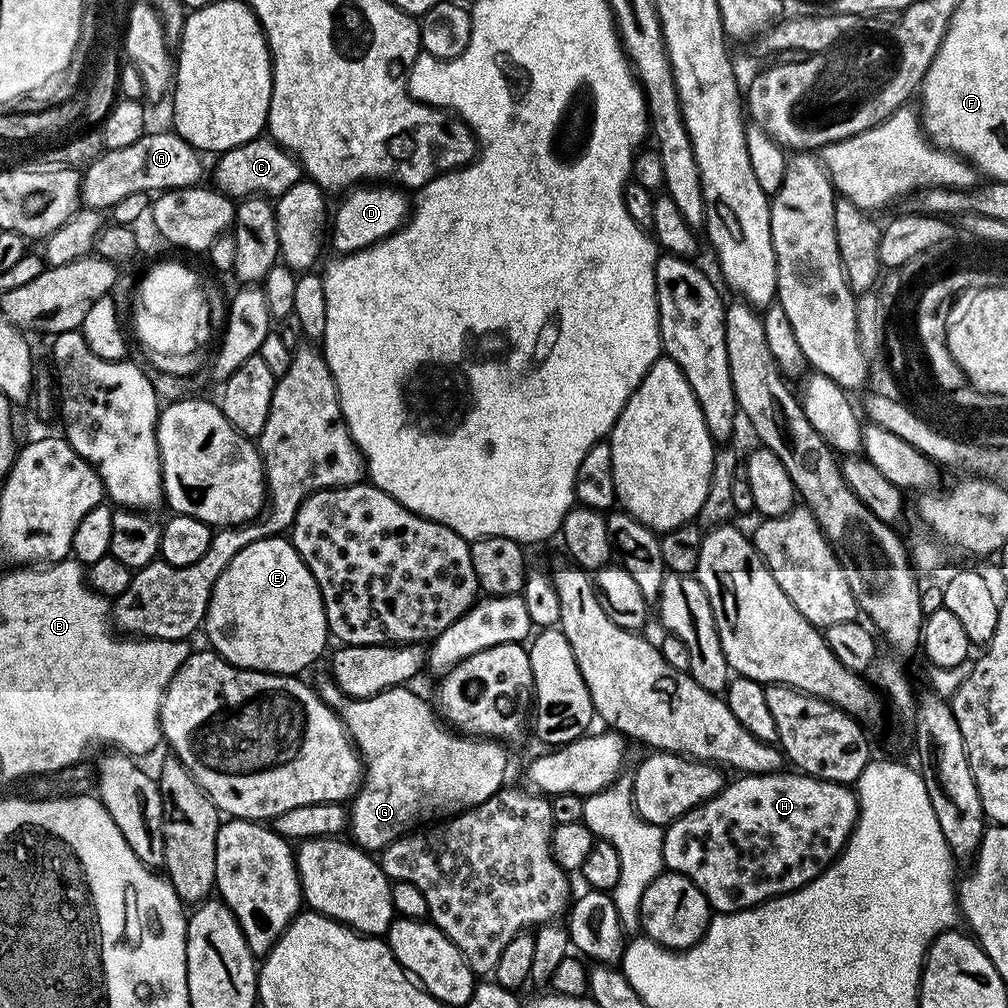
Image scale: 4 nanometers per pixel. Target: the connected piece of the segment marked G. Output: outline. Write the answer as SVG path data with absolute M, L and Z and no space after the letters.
M324 678L324 681L318 684L320 698L328 704L329 708L333 708L340 715L340 721L348 729L348 735L352 737L352 742L356 745L357 752L360 753L362 783L356 795L351 797L350 800L350 833L352 832L353 837L351 836L351 839L356 847L363 848L369 854L379 853L386 845L393 844L397 838L404 835L405 832L413 831L417 826L431 825L441 818L456 816L459 812L465 812L482 802L486 802L486 798L490 798L498 789L505 787L506 784L504 771L508 768L508 756L504 753L505 745L503 743L487 738L473 738L453 730L447 723L442 722L437 709L433 705L431 708L418 693L411 692L410 689L411 687L408 686L387 688L386 691L380 692L376 696L371 696L365 700L356 700L354 697L345 694L331 678Z

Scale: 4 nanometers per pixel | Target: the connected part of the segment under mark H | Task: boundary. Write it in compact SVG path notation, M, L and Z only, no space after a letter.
M781 770L778 772L762 772L759 774L740 774L736 781L725 783L720 793L710 798L697 808L691 808L686 814L682 814L671 824L664 828L664 867L665 869L682 874L690 878L702 890L702 894L709 905L717 913L741 912L743 908L754 908L757 904L763 904L766 900L773 900L776 896L785 896L788 892L795 892L797 888L808 884L815 876L821 874L830 867L846 846L850 834L856 828L856 815L860 813L860 807L856 801L855 791L849 785L835 784L829 780L819 780L813 776L805 776L799 771Z

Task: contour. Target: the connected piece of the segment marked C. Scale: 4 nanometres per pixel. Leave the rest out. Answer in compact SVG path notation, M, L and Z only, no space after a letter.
M257 138L237 148L231 148L215 157L216 169L212 172L211 183L217 192L225 193L233 198L245 196L263 196L279 198L290 190L302 178L300 163L292 153L280 147L271 138Z

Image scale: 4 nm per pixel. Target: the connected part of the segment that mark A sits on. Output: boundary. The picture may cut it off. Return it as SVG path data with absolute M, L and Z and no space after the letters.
M175 131L146 132L130 146L107 149L89 164L81 175L80 198L87 208L96 211L110 210L129 194L146 192L154 194L172 188L189 188L203 180L204 168L201 155L185 142Z

